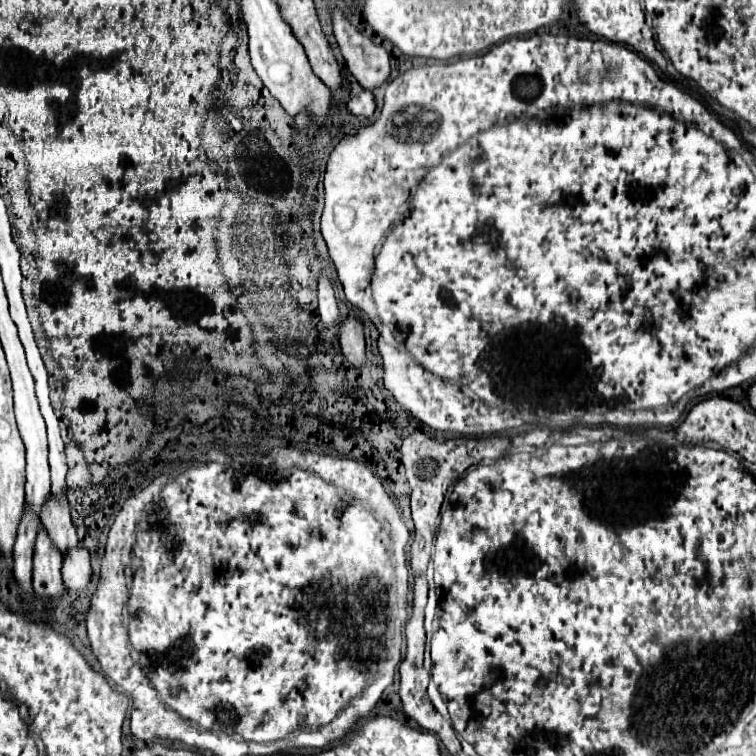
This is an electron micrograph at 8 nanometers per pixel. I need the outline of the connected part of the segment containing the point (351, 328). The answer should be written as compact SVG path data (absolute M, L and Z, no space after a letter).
M347 317L339 327L339 341L345 359L355 367L365 367L365 339L363 339L363 325L355 317Z

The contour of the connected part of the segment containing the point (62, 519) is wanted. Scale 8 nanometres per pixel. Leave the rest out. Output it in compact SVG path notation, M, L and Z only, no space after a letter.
M51 497L51 503L41 513L41 519L43 519L43 527L47 529L49 537L53 539L53 543L59 549L61 557L65 559L67 549L77 547L77 543L79 543L75 527L73 527L71 517L69 517L67 505L61 505L59 499Z

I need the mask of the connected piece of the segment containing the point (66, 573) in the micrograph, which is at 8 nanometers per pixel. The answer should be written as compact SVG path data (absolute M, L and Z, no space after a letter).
M79 545L77 549L69 551L69 559L63 563L63 581L65 587L69 591L75 593L83 593L85 589L89 589L91 583L91 561L89 561L89 553L83 545Z

